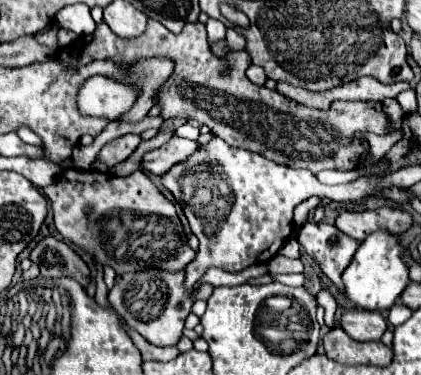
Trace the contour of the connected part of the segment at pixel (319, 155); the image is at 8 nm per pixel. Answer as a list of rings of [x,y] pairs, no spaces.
[[[148,19],[148,27],[142,37],[122,39],[110,31],[106,23],[100,23],[96,31],[88,37],[80,37],[74,47],[66,49],[68,61],[92,61],[94,59],[110,59],[114,63],[134,63],[144,57],[170,57],[174,61],[172,77],[162,85],[158,93],[158,105],[162,107],[162,115],[170,117],[190,117],[200,125],[208,125],[208,129],[224,139],[232,147],[242,147],[270,161],[282,163],[294,169],[310,169],[314,175],[322,169],[350,171],[356,169],[362,157],[366,155],[366,147],[362,143],[364,133],[386,135],[388,133],[388,117],[382,113],[382,105],[374,101],[334,101],[330,109],[310,109],[288,97],[270,91],[266,87],[254,85],[246,77],[246,69],[250,65],[250,57],[246,51],[234,51],[230,57],[216,57],[206,41],[206,29],[202,23],[184,25],[184,29],[174,35],[158,21]]]

